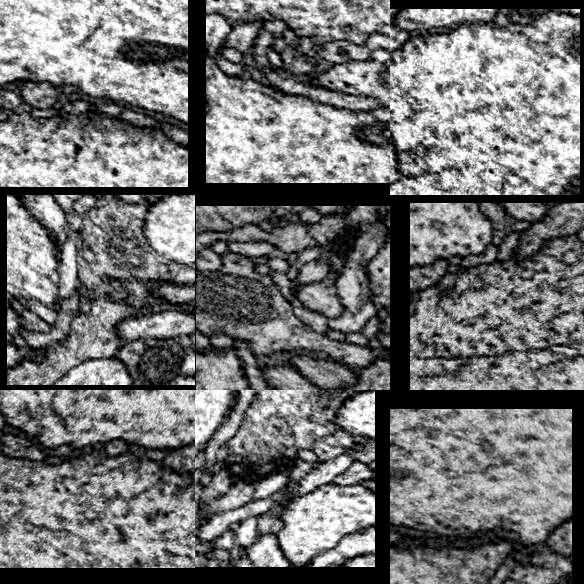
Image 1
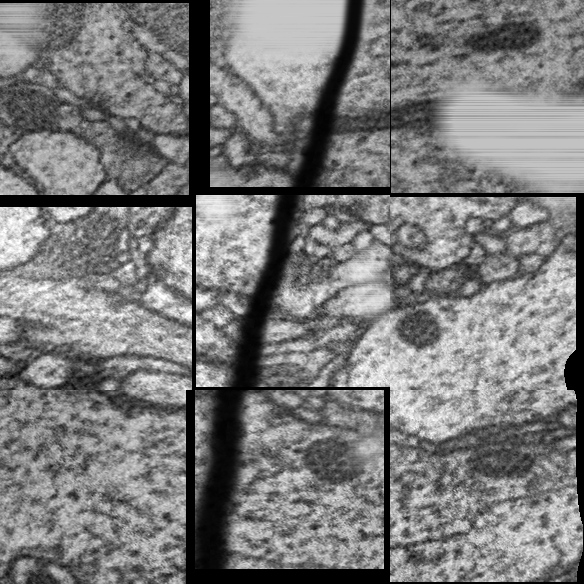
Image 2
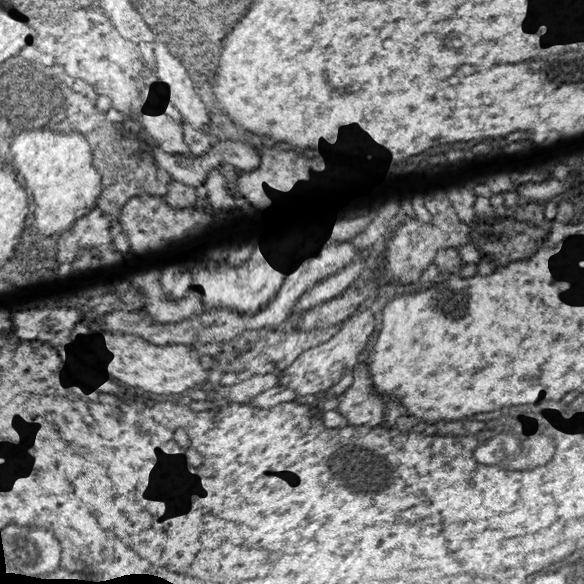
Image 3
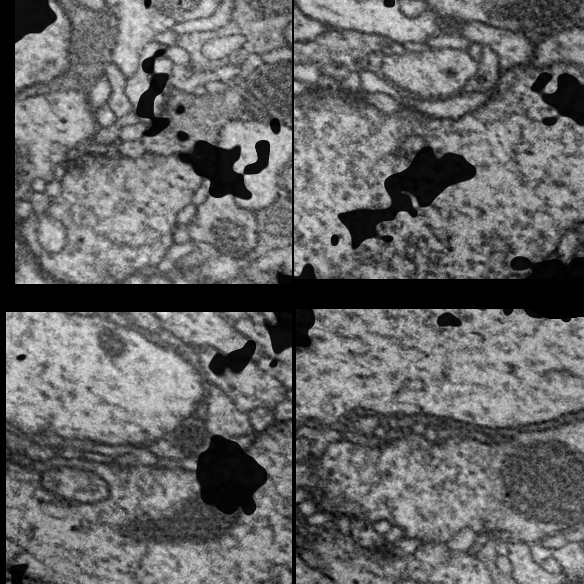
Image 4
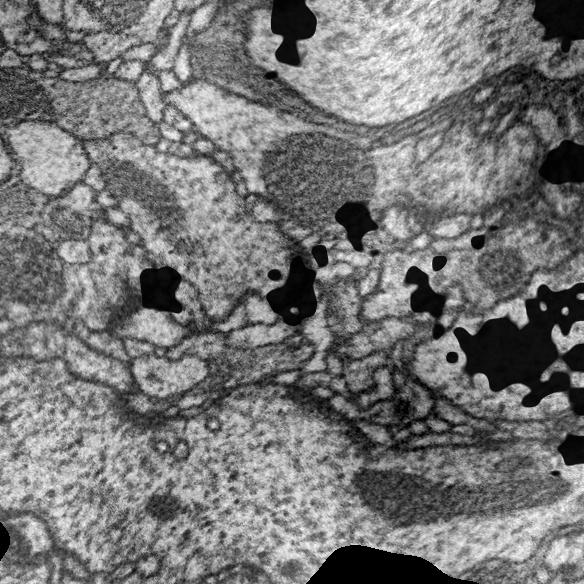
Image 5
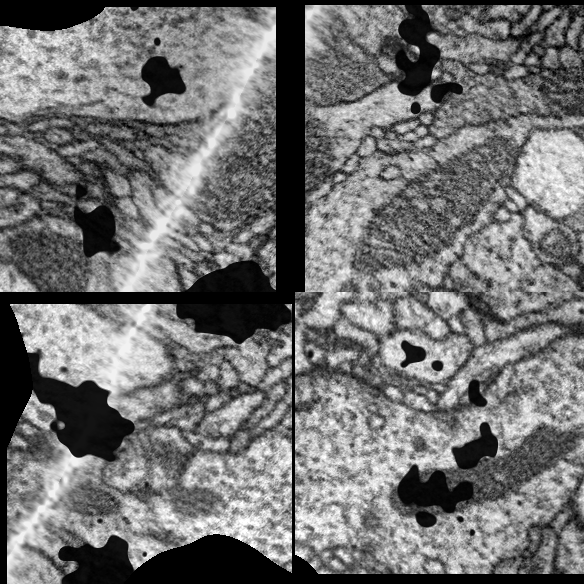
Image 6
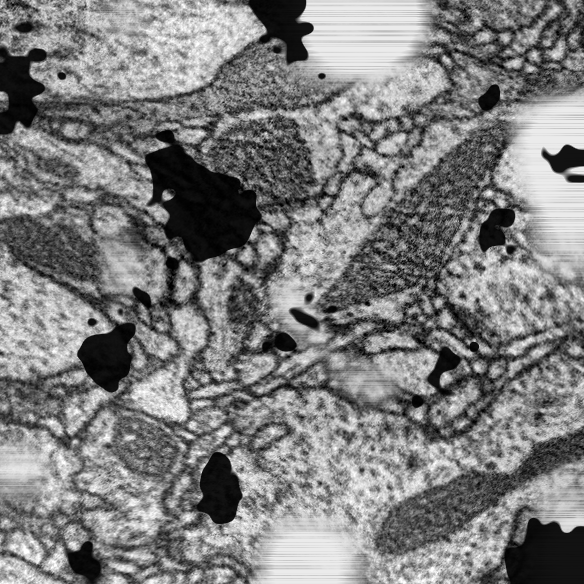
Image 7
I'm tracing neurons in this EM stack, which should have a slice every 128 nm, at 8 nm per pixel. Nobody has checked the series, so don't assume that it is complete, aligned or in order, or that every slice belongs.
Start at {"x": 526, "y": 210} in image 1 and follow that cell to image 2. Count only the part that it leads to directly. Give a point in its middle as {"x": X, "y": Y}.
{"x": 285, "y": 372}

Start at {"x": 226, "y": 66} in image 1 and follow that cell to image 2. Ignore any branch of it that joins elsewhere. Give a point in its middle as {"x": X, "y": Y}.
{"x": 498, "y": 267}

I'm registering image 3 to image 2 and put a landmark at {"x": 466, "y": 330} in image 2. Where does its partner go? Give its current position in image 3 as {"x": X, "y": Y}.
{"x": 483, "y": 309}

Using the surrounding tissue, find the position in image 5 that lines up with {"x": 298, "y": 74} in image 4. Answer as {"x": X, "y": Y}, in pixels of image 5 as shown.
{"x": 285, "y": 374}

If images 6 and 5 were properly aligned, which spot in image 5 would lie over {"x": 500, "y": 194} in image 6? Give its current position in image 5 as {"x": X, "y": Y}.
{"x": 101, "y": 184}

